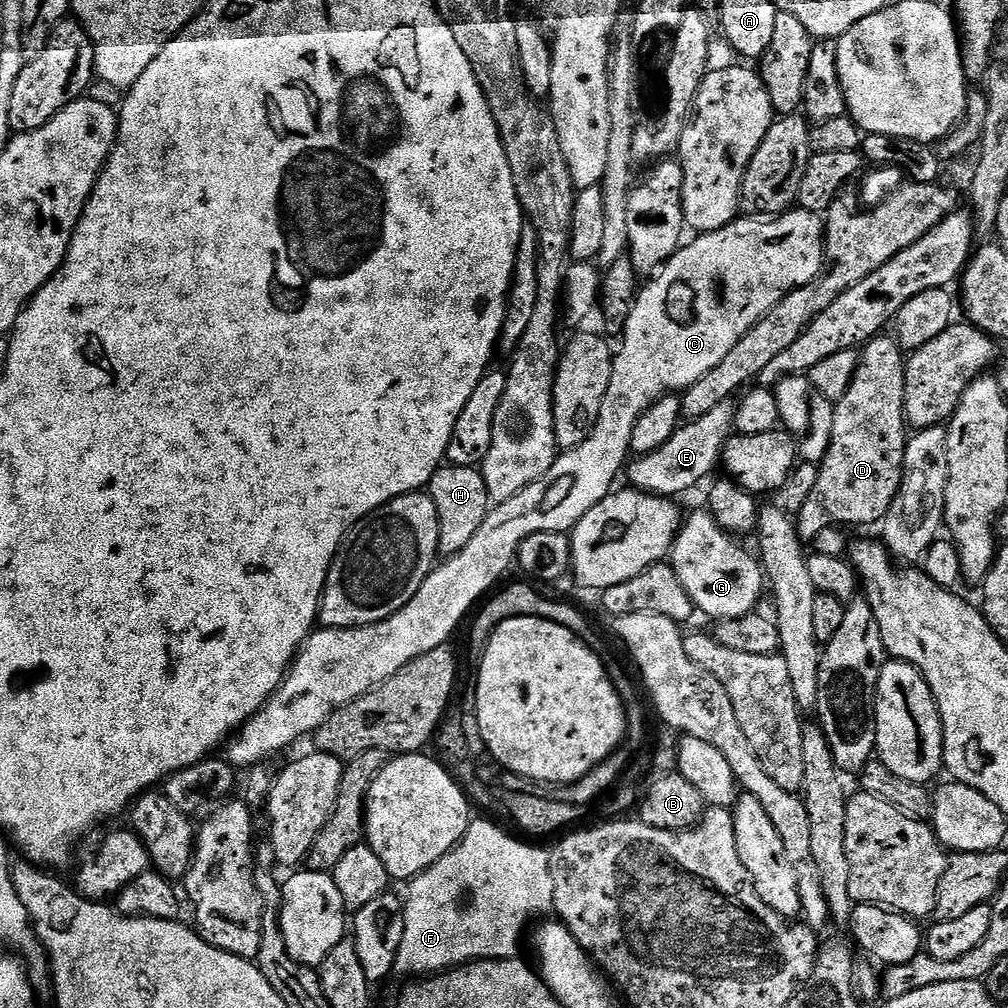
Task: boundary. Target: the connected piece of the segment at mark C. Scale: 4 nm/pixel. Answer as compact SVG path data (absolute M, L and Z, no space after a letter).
M797 207L795 210L789 210L780 213L775 218L737 218L728 224L722 230L714 230L713 232L705 232L695 237L696 241L693 244L685 243L679 248L676 253L664 263L664 267L659 269L651 277L652 280L648 285L641 287L637 293L636 302L630 314L630 318L624 324L624 331L621 335L622 344L617 352L613 355L611 378L609 389L606 398L602 400L602 409L599 414L598 422L595 424L591 436L586 442L582 442L578 447L567 449L565 452L559 453L554 462L554 466L547 471L542 479L536 480L528 487L524 487L514 498L508 499L502 504L496 504L486 515L485 520L482 522L478 532L474 538L468 542L467 546L462 549L455 556L449 557L452 561L452 578L468 592L474 594L479 600L482 600L488 593L493 591L498 585L498 580L509 570L510 566L513 567L515 563L517 550L530 534L536 533L556 533L563 532L569 533L575 525L585 516L589 510L592 510L604 497L613 491L615 487L614 482L620 472L625 469L629 461L631 450L630 444L632 440L632 432L634 426L640 417L655 403L660 397L679 393L681 390L694 386L694 382L698 382L698 378L702 378L706 374L710 374L710 370L714 370L714 366L718 366L722 362L722 358L726 358L726 354L730 354L730 350L734 350L734 346L757 322L770 311L770 309L782 302L793 292L796 288L806 287L812 280L815 280L820 275L822 269L825 267L824 263L824 249L826 247L824 242L824 225L825 221L821 219L815 212L807 212L802 207Z

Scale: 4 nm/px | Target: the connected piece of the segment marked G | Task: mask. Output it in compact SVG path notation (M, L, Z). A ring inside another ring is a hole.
M711 515L687 517L686 523L681 527L680 534L676 538L670 553L672 569L678 574L686 594L692 599L693 605L700 608L708 616L713 616L713 621L737 620L740 616L747 616L757 611L756 603L760 595L766 592L765 571L761 561L755 555L753 557L742 545L737 537L726 528L721 528Z

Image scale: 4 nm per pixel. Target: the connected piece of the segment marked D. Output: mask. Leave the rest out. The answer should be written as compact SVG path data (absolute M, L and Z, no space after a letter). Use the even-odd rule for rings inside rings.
M876 335L863 345L862 351L858 356L856 373L852 379L852 384L846 390L844 397L841 400L835 401L834 434L831 438L830 450L826 454L826 458L820 461L818 465L818 471L820 473L817 474L816 480L806 500L803 502L799 514L796 514L796 530L803 543L813 543L818 534L827 528L849 526L848 524L872 524L875 520L876 523L883 521L884 515L890 510L890 506L900 489L902 474L904 473L904 446L906 443L906 435L904 436L904 428L906 429L906 417L904 415L904 365L906 363L906 356L899 343L891 335L888 335L889 337L886 335Z

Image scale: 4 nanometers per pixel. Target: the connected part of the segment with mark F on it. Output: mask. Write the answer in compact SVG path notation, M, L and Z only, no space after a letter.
M473 819L467 828L463 839L455 845L447 854L443 855L432 867L428 867L422 874L418 875L407 885L408 894L404 896L404 936L397 952L393 971L398 975L412 976L408 978L422 978L433 976L451 971L457 967L463 967L468 963L475 963L478 960L509 960L515 959L519 955L520 942L528 920L540 916L547 911L550 912L555 904L554 900L554 882L553 874L550 870L549 858L551 853L546 849L538 846L526 844L516 840L500 827L488 820Z

